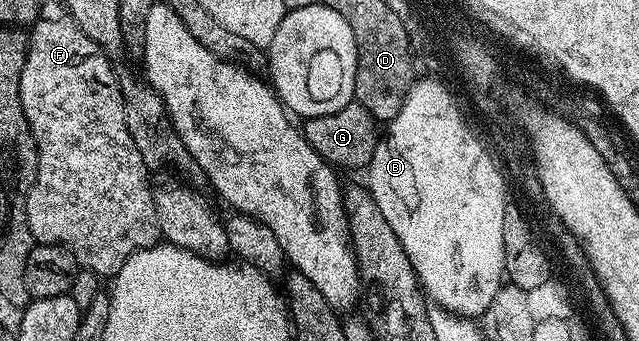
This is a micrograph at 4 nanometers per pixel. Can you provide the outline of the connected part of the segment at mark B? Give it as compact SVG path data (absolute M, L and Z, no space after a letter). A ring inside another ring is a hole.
M422 83L422 87L412 89L410 99L400 107L402 115L398 115L392 128L385 128L378 148L372 153L368 168L369 193L376 205L380 205L380 213L384 213L396 237L400 237L400 245L404 245L404 253L408 253L408 261L412 261L423 292L444 310L477 320L478 315L485 316L489 312L496 293L504 286L506 179L486 152L485 145L470 132L460 103L456 100L450 103L450 95L446 95L442 87Z

